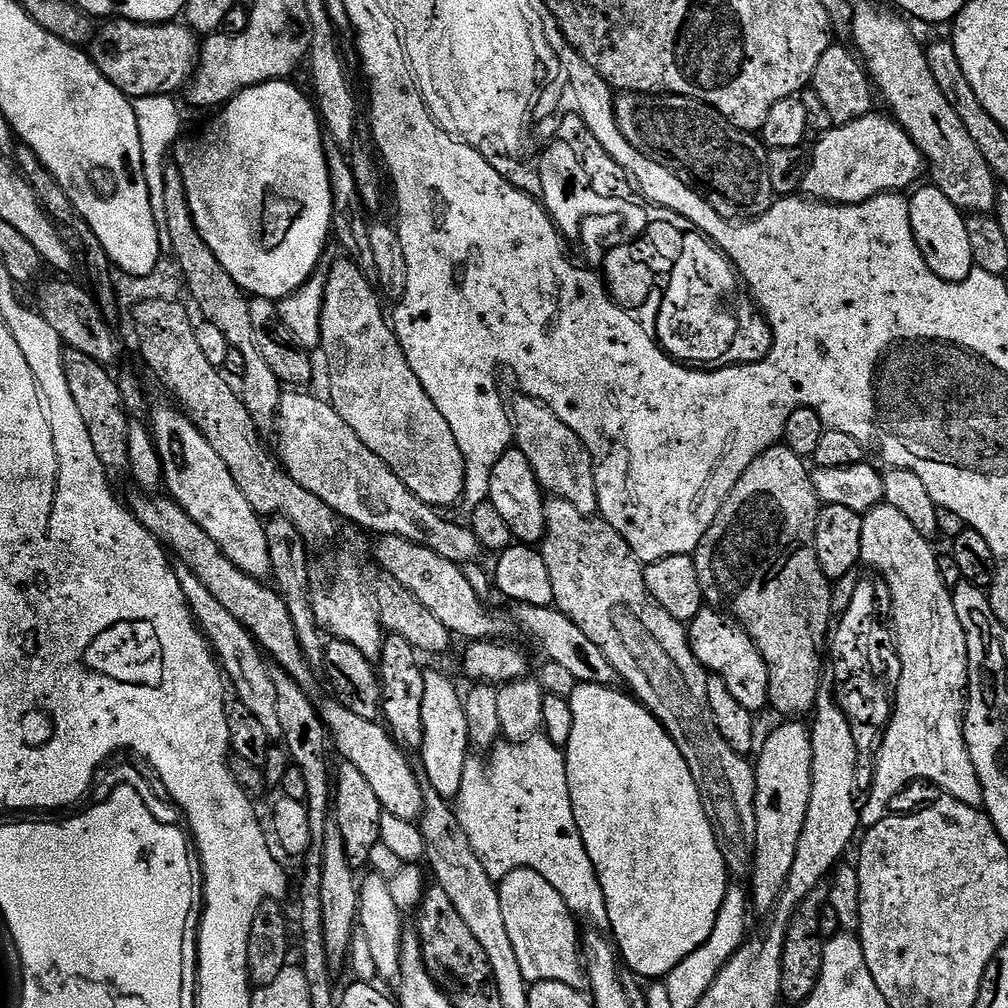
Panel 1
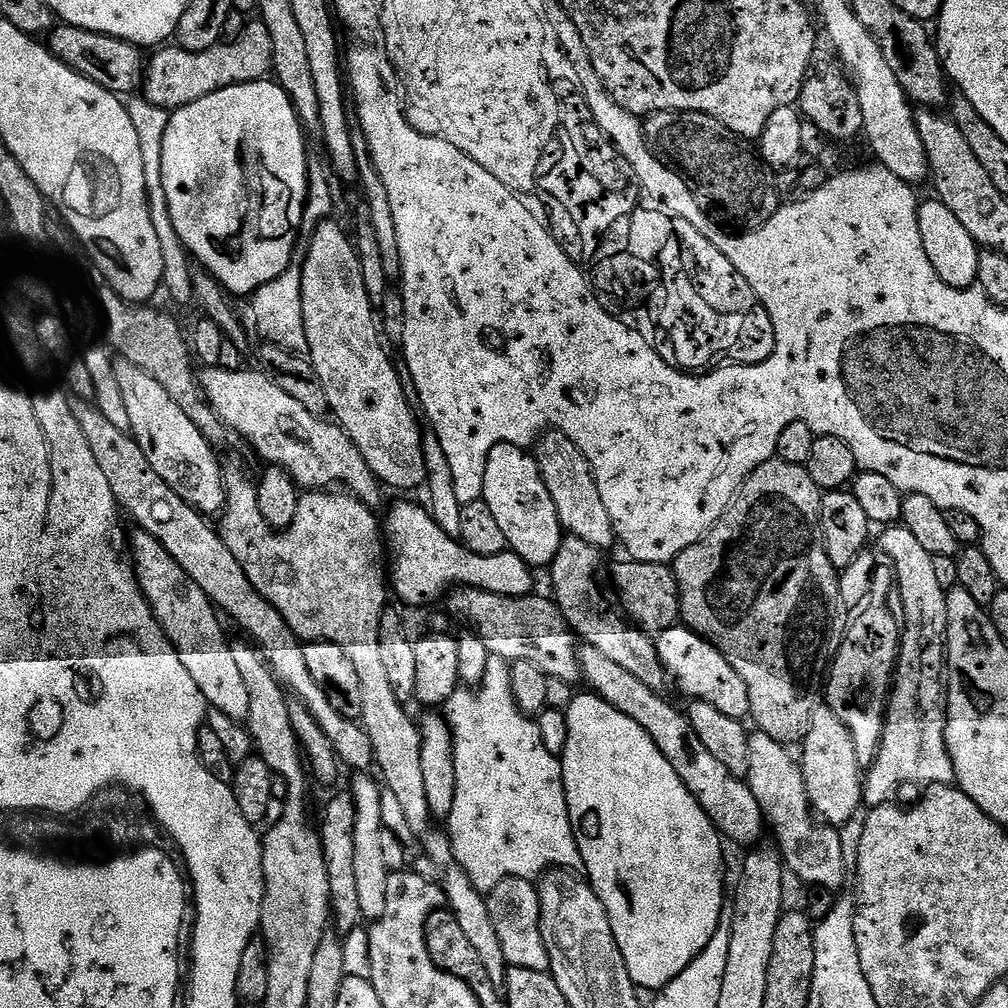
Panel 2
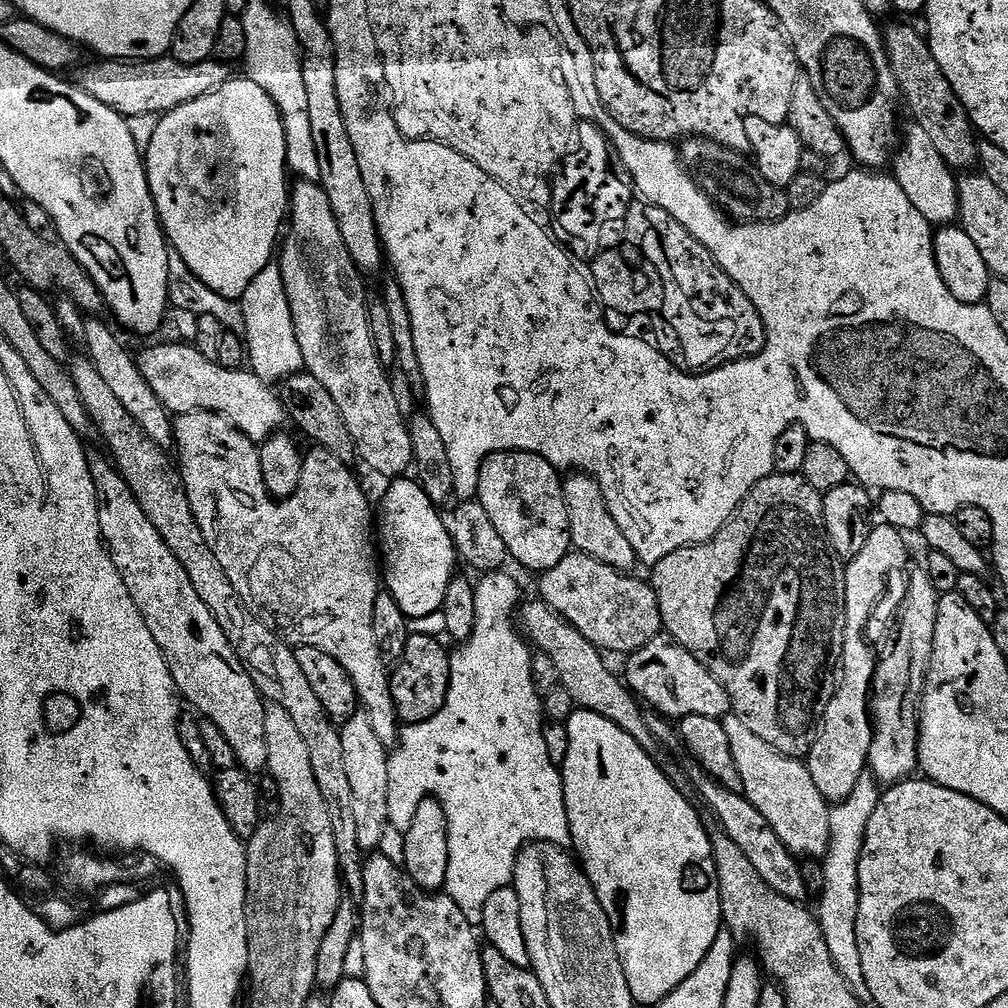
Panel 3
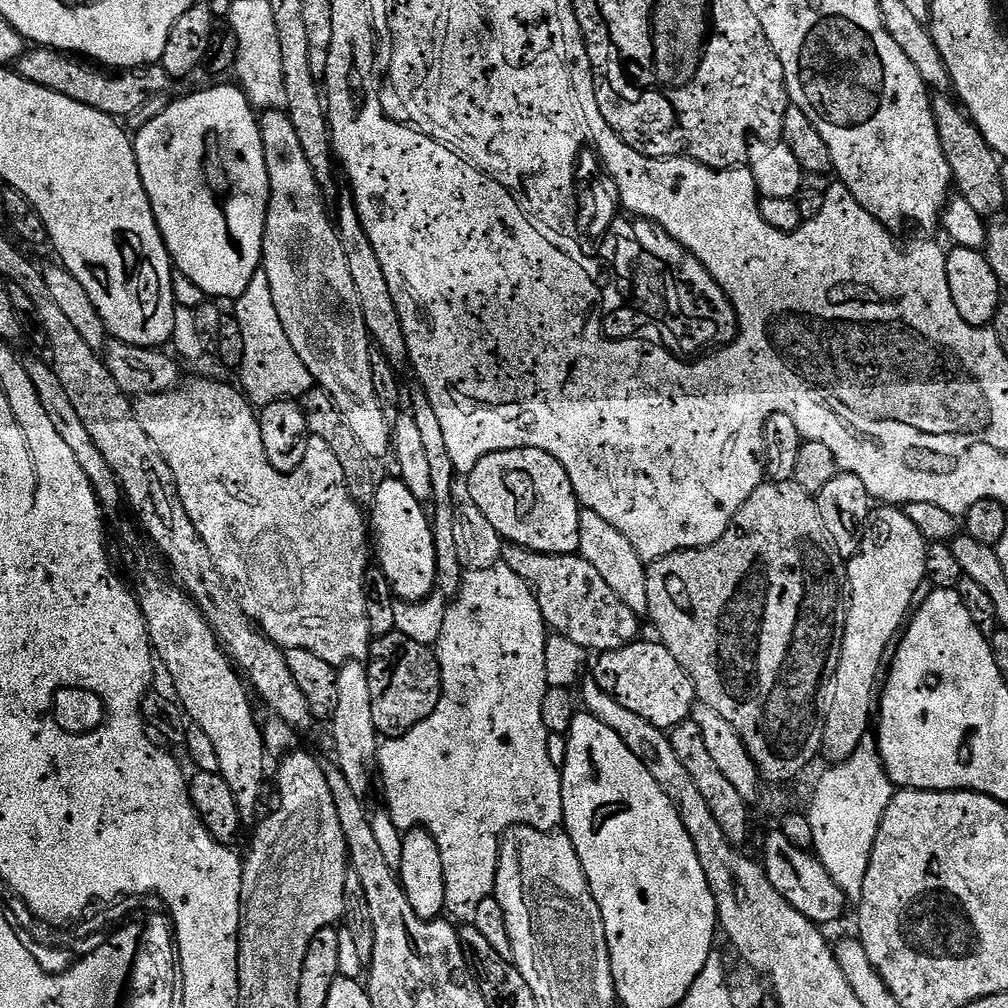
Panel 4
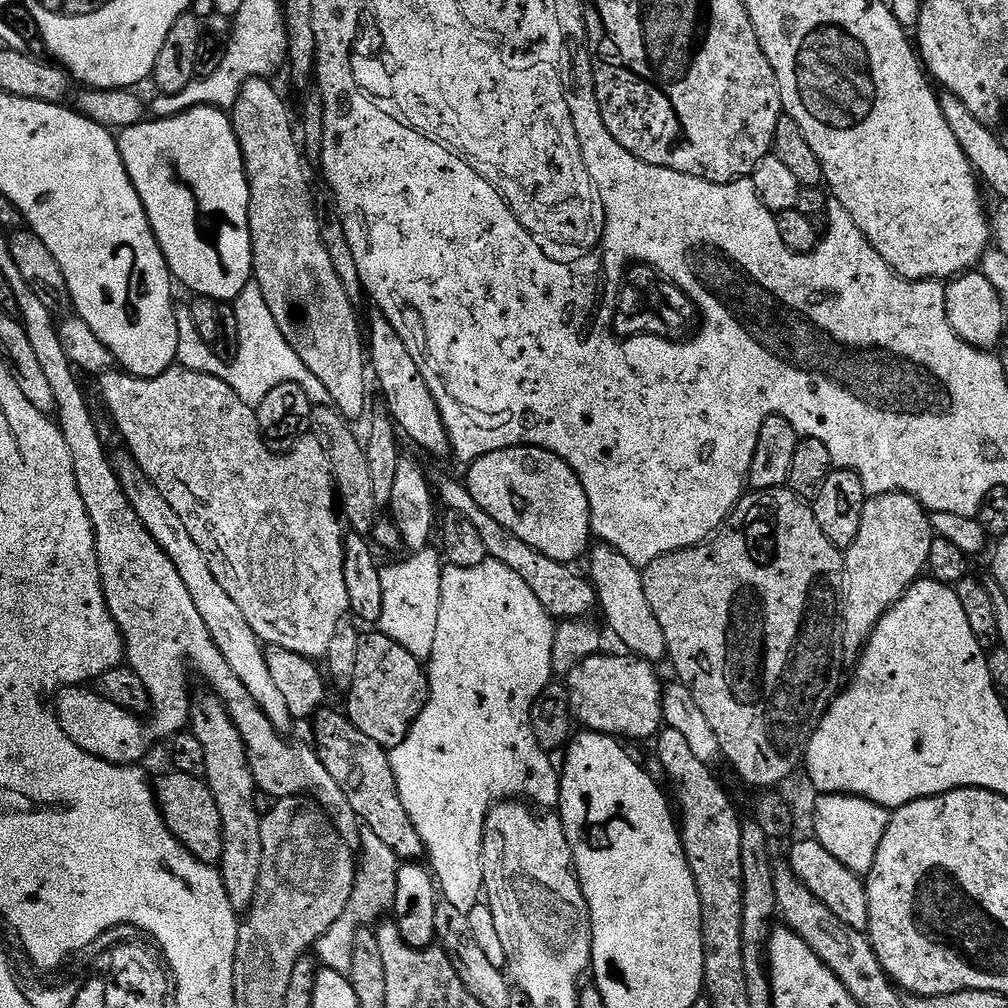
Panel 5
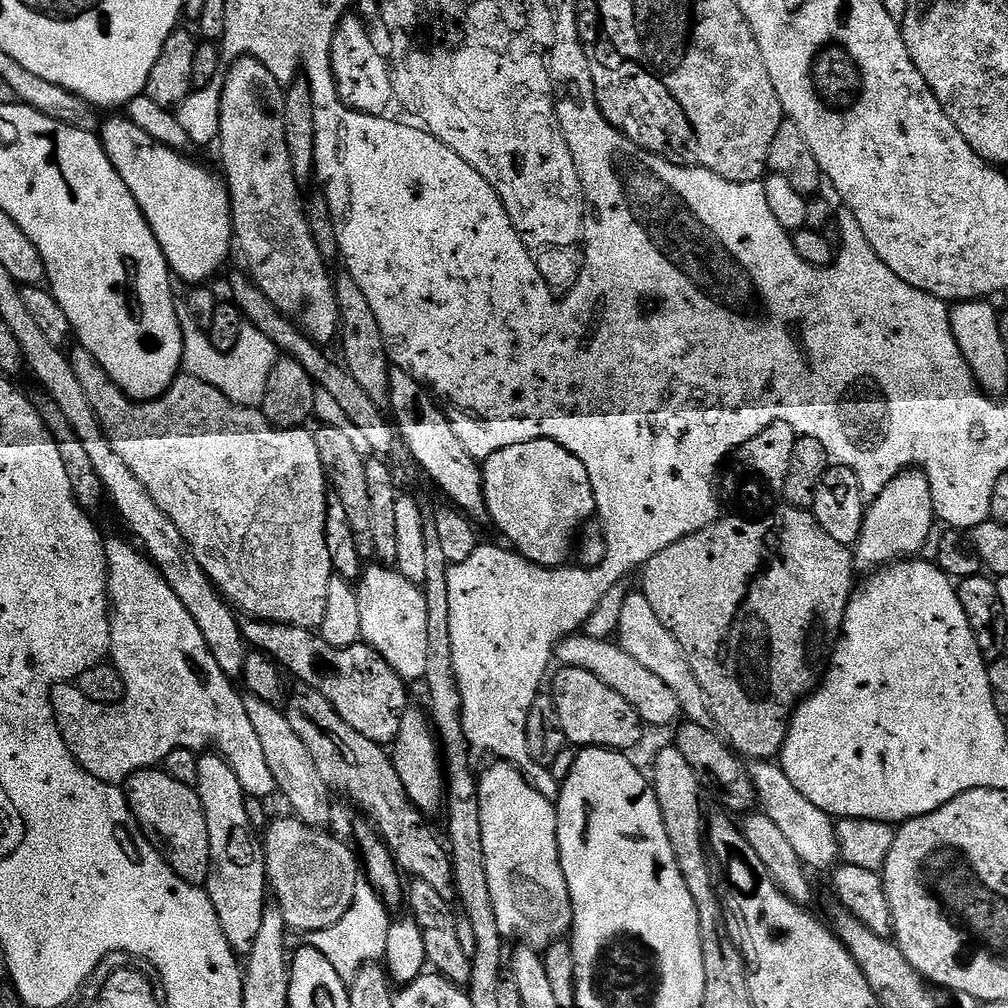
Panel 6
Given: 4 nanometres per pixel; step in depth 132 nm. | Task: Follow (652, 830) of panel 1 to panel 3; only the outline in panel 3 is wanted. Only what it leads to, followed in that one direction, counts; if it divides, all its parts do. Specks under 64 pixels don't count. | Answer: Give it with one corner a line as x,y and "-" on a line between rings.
576,710
566,723
568,726
568,753
562,765
562,775
566,818
572,835
571,847
578,857
580,867
587,874
588,881
592,883
592,889
596,892
602,910
608,915
632,999
640,1006
644,1006
644,1004
656,1006
678,986
682,986
682,982
686,982
686,978
690,978
690,974
694,974
694,970
698,970
702,958
706,958
710,946
714,946
714,942
722,930
720,887
712,853
712,838
709,829
704,829
699,814
692,809
691,802
687,800
689,797
676,788
670,777
664,772
663,767
659,763
656,765
657,761
653,756
638,742
634,742
634,738
630,738
630,734
626,734
626,730
622,730
617,724
610,722
610,718
602,718
602,714
583,710

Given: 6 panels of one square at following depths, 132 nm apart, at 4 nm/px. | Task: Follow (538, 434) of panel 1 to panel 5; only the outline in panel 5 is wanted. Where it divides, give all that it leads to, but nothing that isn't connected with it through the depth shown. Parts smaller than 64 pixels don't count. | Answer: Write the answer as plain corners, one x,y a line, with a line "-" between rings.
603,542
591,549
591,556
586,572
596,590
599,611
604,611
613,634
628,647
625,649
631,655
639,656
641,660
663,661
668,655
666,634
662,634
662,626
658,626
658,618
654,618
654,610
650,610
650,602
646,602
643,571

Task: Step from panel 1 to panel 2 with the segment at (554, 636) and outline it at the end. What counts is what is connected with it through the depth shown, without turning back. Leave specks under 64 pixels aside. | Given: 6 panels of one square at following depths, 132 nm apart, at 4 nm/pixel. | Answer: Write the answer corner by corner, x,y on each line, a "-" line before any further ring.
581,643
579,649
580,672
583,681
586,684
588,682
592,687
589,689
595,695
602,697
610,706
614,706
614,710
622,710
622,714
626,714
626,718
634,718
634,722
638,722
638,726
642,726
642,730
646,730
646,734
650,734
650,738
654,738
654,742
658,746
658,750
662,750
666,762
670,762
670,766
674,766
674,770
677,772
678,778
682,778
682,782
686,782
686,790
690,790
690,794
694,794
694,798
700,803
705,814
712,819
712,825
716,827
721,837
725,841
733,840
736,844
759,845
763,841
760,839
763,838
764,832
766,836
766,821
764,811
758,806
758,798
754,798
747,782
739,776
730,774
730,770
726,766
722,766
722,762
718,762
718,758
714,758
714,754
710,754
710,750
706,750
706,746
702,746
702,738
698,738
698,734
694,734
694,726
690,726
687,715
681,709
679,712
667,700
667,695
654,691
650,686
646,686
646,682
634,678
634,674
630,674
630,670
618,666
618,662
613,662
607,654
602,654
602,650
585,643

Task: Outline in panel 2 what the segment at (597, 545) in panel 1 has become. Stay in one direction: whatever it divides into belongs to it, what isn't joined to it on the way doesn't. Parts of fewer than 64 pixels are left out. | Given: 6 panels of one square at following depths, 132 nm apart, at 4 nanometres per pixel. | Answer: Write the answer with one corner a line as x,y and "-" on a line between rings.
565,535
558,554
550,565
551,595
560,607
560,613
566,618
568,627
583,643
602,650
602,654
607,654
613,662
618,662
618,666
630,670
634,678
646,682
646,686
654,691
663,693
664,683
669,683
670,677
664,671
655,639
643,628
625,619
619,611
616,613
608,605
607,598
600,593
600,556
601,549
590,546
590,542
582,542
582,538
577,536

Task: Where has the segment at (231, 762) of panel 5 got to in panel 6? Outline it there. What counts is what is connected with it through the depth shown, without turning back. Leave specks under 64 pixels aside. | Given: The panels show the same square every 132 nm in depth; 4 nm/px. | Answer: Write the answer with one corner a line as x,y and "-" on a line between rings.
218,754
199,757
195,789
206,814
206,830
210,834
210,870
206,891
210,902
214,902
226,942
230,942
237,957
244,958
250,950
254,950
266,907
264,895
267,897
270,892
268,871
264,865
264,845
246,814
248,797
242,790
242,782
238,782
238,774
234,774
234,770
230,770

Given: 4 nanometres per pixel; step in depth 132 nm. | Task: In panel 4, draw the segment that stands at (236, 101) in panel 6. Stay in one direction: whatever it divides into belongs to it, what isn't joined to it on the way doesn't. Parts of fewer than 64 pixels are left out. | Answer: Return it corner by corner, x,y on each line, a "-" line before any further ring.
265,111
259,117
260,134
262,136
262,154
266,154
266,174
270,180
270,202
268,203
268,213
266,214
266,230
264,231
264,241
262,242
262,271
266,274
266,282
270,282
270,294
274,298
274,310
278,310
278,322
282,322
282,330
286,330
286,338
290,338
290,346
294,346
294,354
302,358
306,370
310,370
313,381
324,391
330,394
330,398
338,406
346,426
350,426
350,431
354,438
358,438
358,446
368,455
369,461
377,462
385,455
389,455
392,446
392,427
384,414
384,406
379,398
374,394
374,382
370,378
370,354
373,345
370,343
366,318
362,318
362,302
358,302
358,290
354,286
354,277
350,275
350,262
346,262
346,254
342,254
342,242
340,234
336,231
333,217
324,207
326,201
320,195
320,187
314,178
314,170
310,170
310,162
306,162
306,153
298,143
298,134
294,134
294,126
290,126
290,118
287,111

